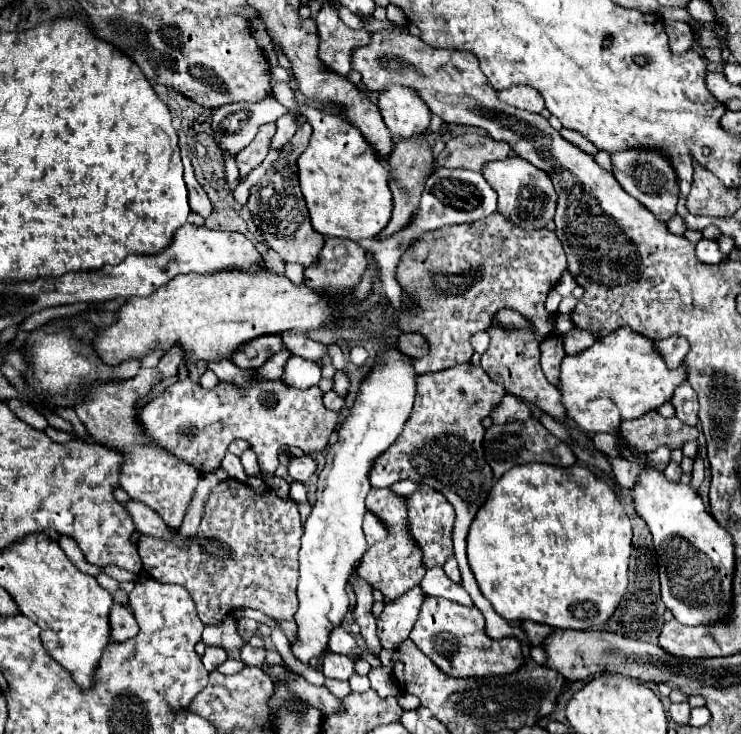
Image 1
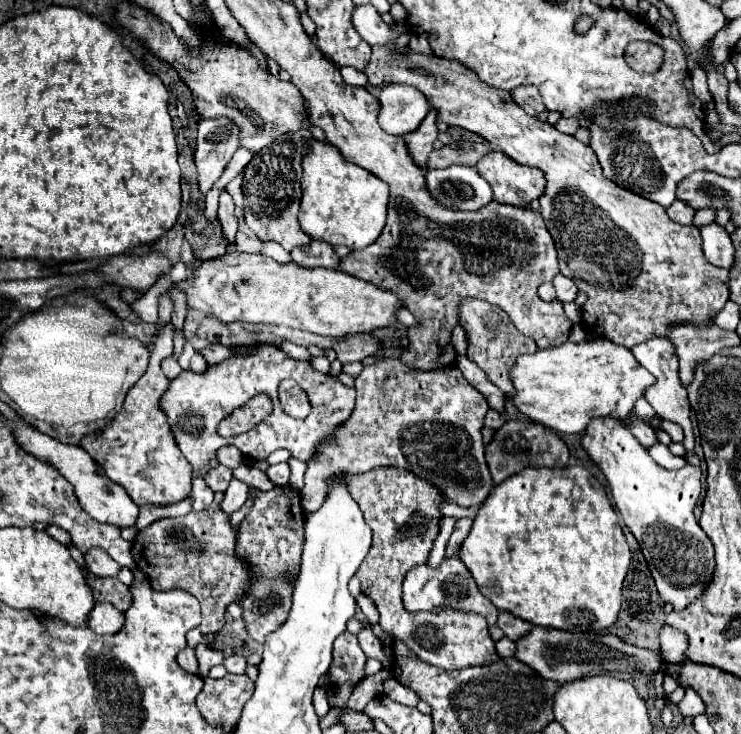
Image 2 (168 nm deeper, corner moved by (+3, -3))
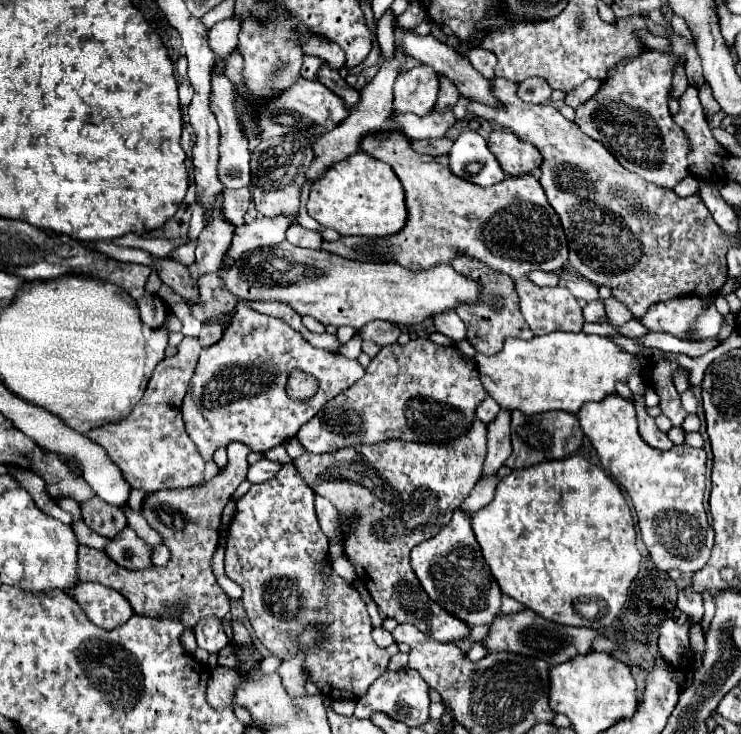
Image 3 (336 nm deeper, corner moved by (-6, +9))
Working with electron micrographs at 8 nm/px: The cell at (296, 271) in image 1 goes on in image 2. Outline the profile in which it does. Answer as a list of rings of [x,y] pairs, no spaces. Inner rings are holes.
[[[265,242],[265,244],[263,244],[263,254],[269,256],[269,258],[273,258],[273,260],[277,260],[279,264],[289,264],[289,262],[291,262],[291,254],[285,252],[285,250],[283,250],[279,244],[275,244],[275,242]]]

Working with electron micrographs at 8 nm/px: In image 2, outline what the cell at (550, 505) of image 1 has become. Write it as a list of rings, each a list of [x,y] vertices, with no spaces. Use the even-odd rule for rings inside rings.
[[[579,466],[525,468],[519,474],[513,474],[505,482],[497,484],[493,488],[493,492],[487,496],[487,500],[483,502],[483,506],[479,508],[479,512],[473,520],[471,532],[465,538],[465,542],[461,544],[459,558],[471,572],[481,594],[487,596],[499,612],[513,612],[513,616],[527,620],[535,626],[549,626],[549,628],[559,628],[559,630],[567,630],[567,632],[603,632],[609,626],[613,626],[613,622],[617,620],[617,614],[621,610],[621,588],[623,588],[627,568],[631,564],[631,552],[629,552],[623,528],[619,526],[619,516],[613,510],[605,488],[601,486],[601,482],[597,478],[593,478],[585,468],[579,468]]]

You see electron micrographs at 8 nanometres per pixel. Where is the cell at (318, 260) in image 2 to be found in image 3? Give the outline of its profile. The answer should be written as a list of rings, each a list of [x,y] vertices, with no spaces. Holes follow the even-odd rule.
[[[294,222],[288,232],[286,232],[286,240],[294,246],[300,246],[300,248],[320,248],[322,244],[322,236],[320,232],[312,232],[312,230],[306,230],[302,228],[298,222]]]

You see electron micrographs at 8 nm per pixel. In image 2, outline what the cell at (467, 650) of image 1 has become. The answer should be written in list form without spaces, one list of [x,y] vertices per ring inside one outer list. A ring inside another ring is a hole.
[[[375,468],[363,476],[345,474],[345,478],[349,492],[357,500],[363,516],[367,516],[369,528],[373,530],[371,550],[355,576],[361,582],[361,592],[375,602],[381,614],[379,626],[395,634],[397,640],[405,642],[421,660],[445,670],[461,670],[497,662],[499,654],[481,614],[461,612],[449,606],[415,614],[407,614],[403,610],[401,584],[405,580],[405,572],[427,560],[439,534],[439,506],[445,502],[441,492],[401,468]]]

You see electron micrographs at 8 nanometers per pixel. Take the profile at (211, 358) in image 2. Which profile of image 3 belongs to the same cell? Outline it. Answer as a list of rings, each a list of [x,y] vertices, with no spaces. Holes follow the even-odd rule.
[[[204,324],[202,330],[200,330],[200,336],[198,336],[198,342],[200,346],[212,346],[216,344],[224,334],[224,326],[222,324]]]

